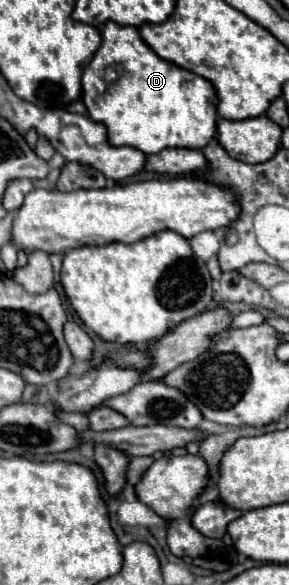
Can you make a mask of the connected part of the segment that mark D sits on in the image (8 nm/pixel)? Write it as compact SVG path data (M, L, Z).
M107 23L101 35L101 47L83 71L83 103L89 109L89 117L107 127L109 143L117 147L137 147L147 155L159 153L167 147L203 149L217 131L217 91L211 81L161 59L141 39L137 27Z

